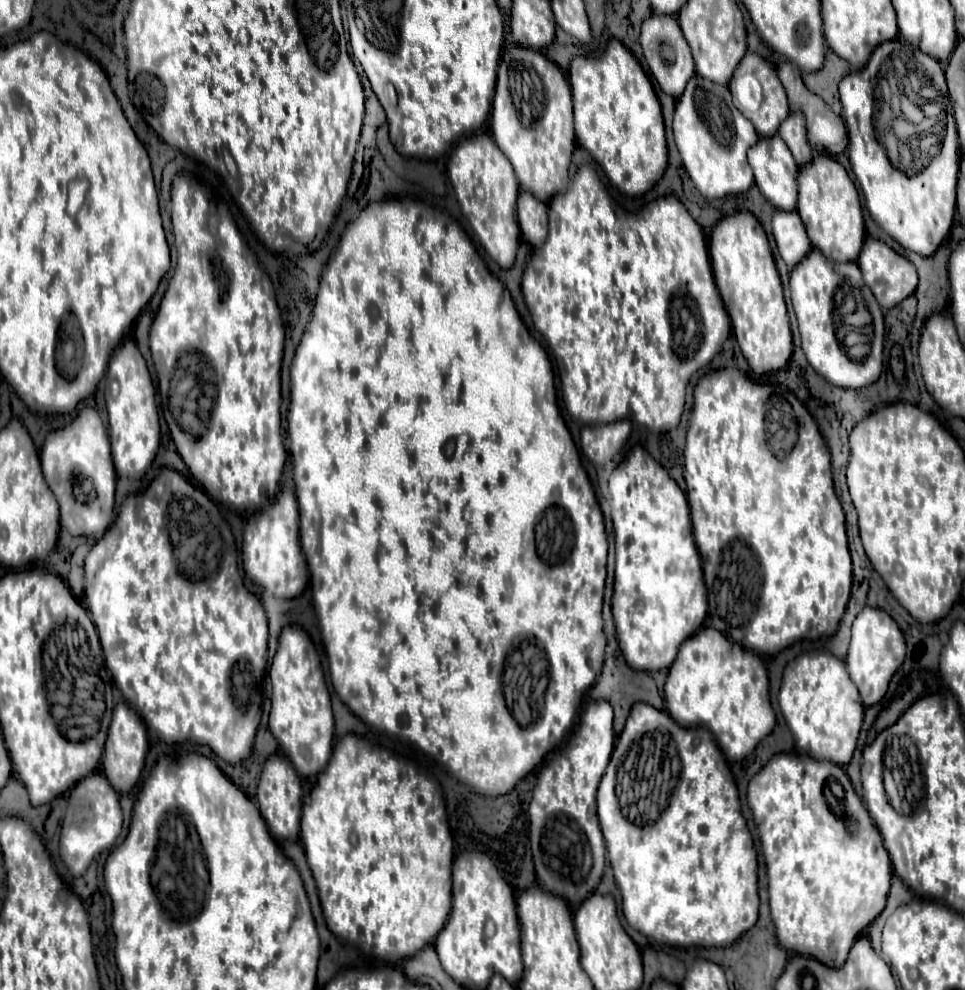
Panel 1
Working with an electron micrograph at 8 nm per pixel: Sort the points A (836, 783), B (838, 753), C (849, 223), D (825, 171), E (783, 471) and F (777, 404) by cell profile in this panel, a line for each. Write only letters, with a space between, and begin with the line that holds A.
A
B
C D
E F

